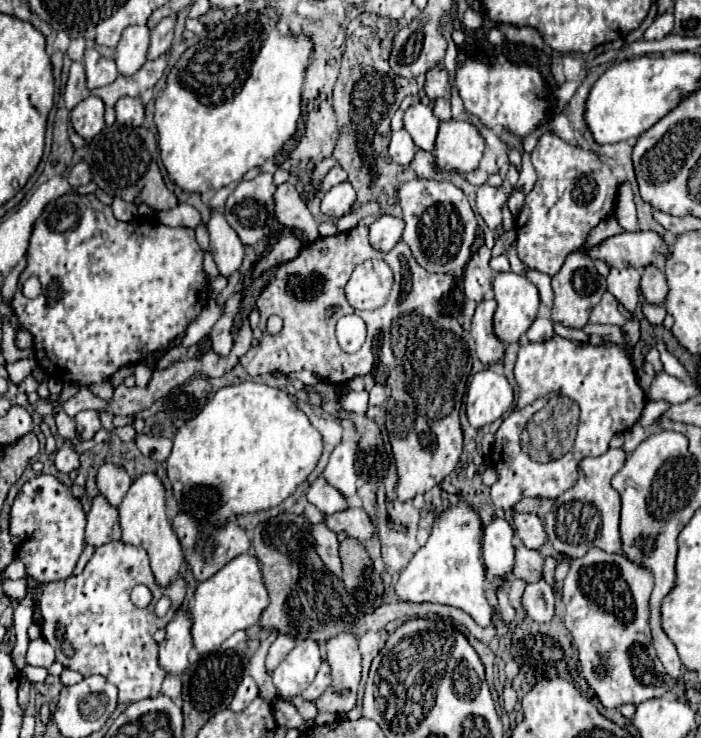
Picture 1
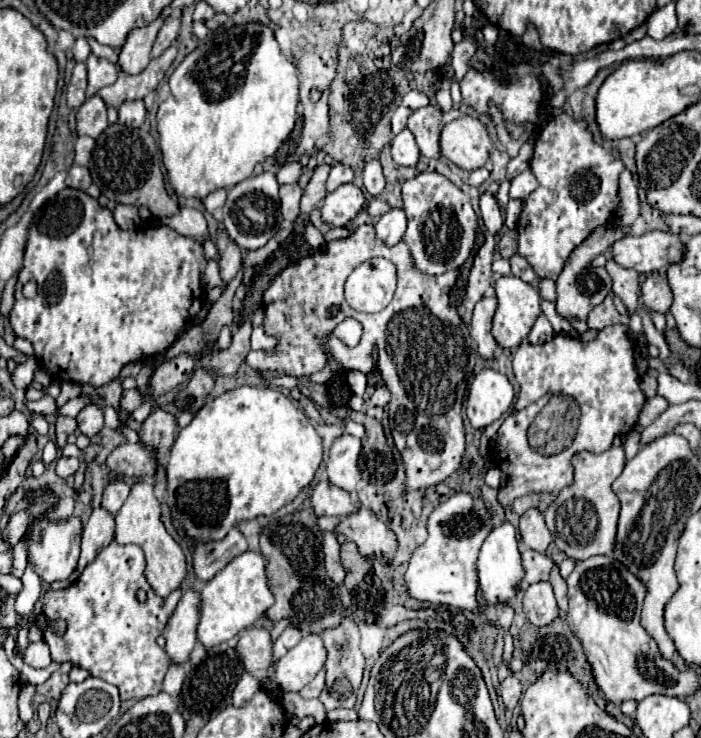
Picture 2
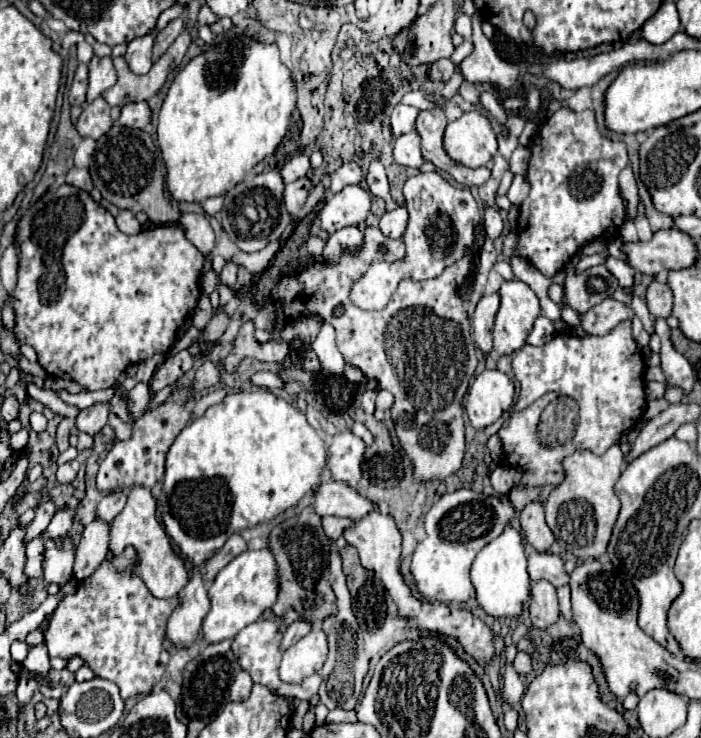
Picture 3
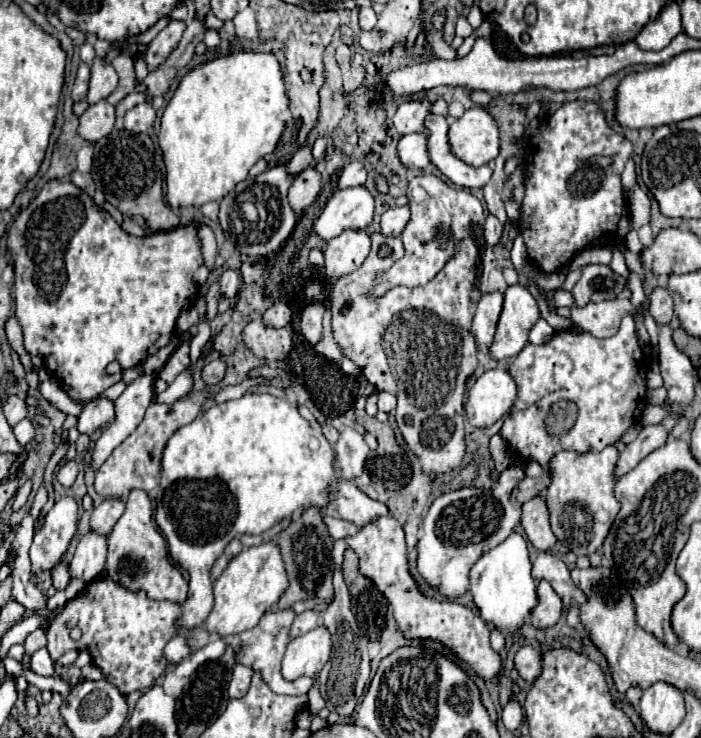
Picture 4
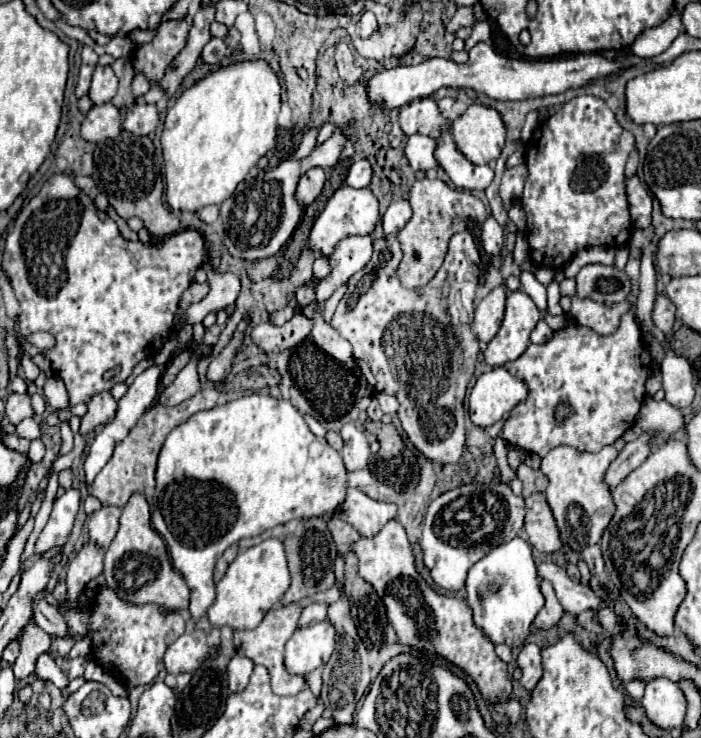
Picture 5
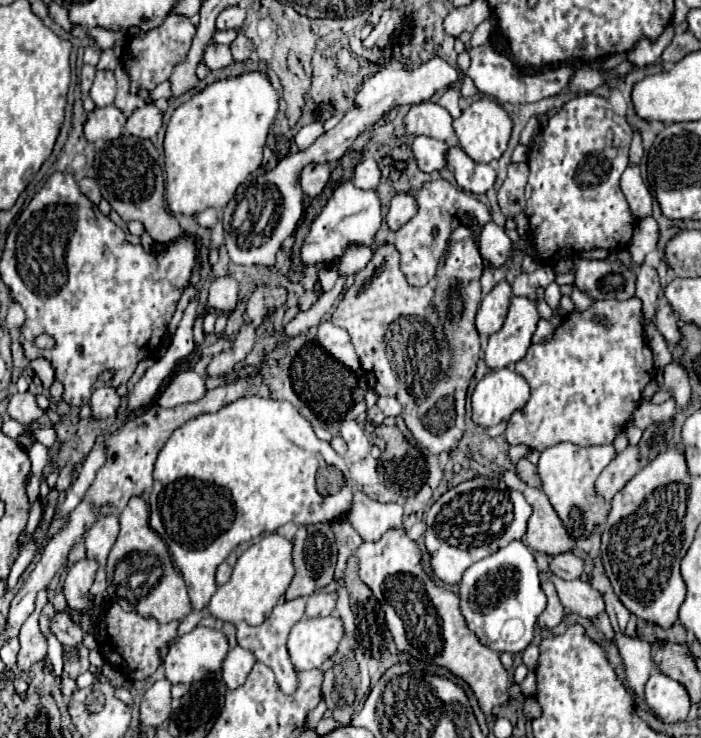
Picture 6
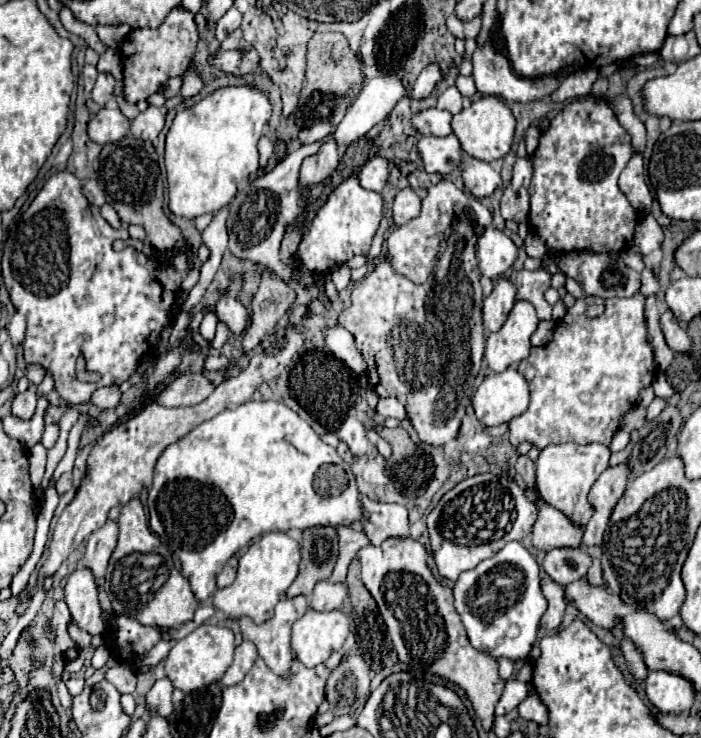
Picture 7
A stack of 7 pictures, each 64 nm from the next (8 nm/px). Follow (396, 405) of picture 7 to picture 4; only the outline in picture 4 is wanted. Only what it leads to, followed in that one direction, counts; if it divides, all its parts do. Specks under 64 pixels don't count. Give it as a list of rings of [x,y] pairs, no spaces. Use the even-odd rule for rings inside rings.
[[[378,392],[378,410],[392,412],[396,408],[396,396],[390,392]]]

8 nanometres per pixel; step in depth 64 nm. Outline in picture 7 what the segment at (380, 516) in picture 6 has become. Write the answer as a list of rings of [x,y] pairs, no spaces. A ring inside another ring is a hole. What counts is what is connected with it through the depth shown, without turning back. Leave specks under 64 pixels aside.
[[[360,496],[364,508],[362,532],[368,536],[370,544],[378,546],[386,538],[406,538],[408,536],[408,512],[400,504],[374,502]]]

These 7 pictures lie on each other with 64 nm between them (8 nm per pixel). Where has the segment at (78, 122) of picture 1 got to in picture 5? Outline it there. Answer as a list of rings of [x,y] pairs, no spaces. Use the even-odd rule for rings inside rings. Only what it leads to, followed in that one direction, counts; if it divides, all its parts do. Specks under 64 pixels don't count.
[[[108,102],[102,106],[92,106],[88,110],[88,114],[82,120],[80,134],[88,142],[100,142],[116,136],[120,132],[120,124],[122,118],[118,108],[112,102]]]

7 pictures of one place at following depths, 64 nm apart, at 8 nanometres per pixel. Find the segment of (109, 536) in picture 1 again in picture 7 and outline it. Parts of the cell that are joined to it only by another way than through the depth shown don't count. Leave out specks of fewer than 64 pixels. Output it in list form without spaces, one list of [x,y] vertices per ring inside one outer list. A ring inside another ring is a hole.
[[[76,568],[64,588],[64,600],[70,608],[72,620],[86,630],[88,634],[96,636],[104,632],[104,620],[102,620],[102,610],[98,604],[98,590],[96,590],[96,580],[88,568]]]

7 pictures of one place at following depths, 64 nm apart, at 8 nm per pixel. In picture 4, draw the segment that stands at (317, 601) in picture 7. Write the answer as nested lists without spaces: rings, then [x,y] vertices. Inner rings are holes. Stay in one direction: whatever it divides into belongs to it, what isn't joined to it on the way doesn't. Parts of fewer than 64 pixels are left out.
[[[310,610],[310,612],[302,612],[300,616],[296,616],[296,620],[292,622],[292,628],[290,628],[290,640],[316,628],[318,626],[318,618],[320,618],[320,612],[318,610]]]

